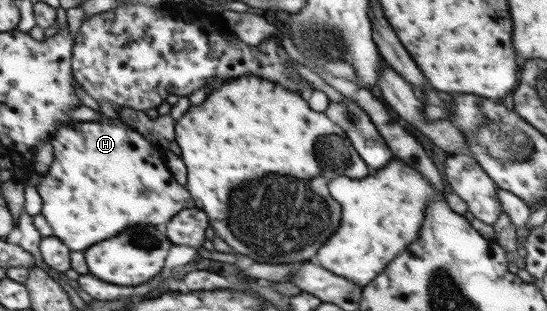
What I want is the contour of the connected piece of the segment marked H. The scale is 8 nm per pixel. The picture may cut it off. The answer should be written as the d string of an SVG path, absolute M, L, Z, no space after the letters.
M100 115L99 120L75 122L56 131L56 135L49 139L55 148L55 161L36 187L43 199L42 215L53 229L53 235L69 245L72 251L85 251L99 241L115 237L125 227L141 223L166 224L181 210L194 207L187 189L175 183L163 159L157 159L159 149L156 146L119 118Z

